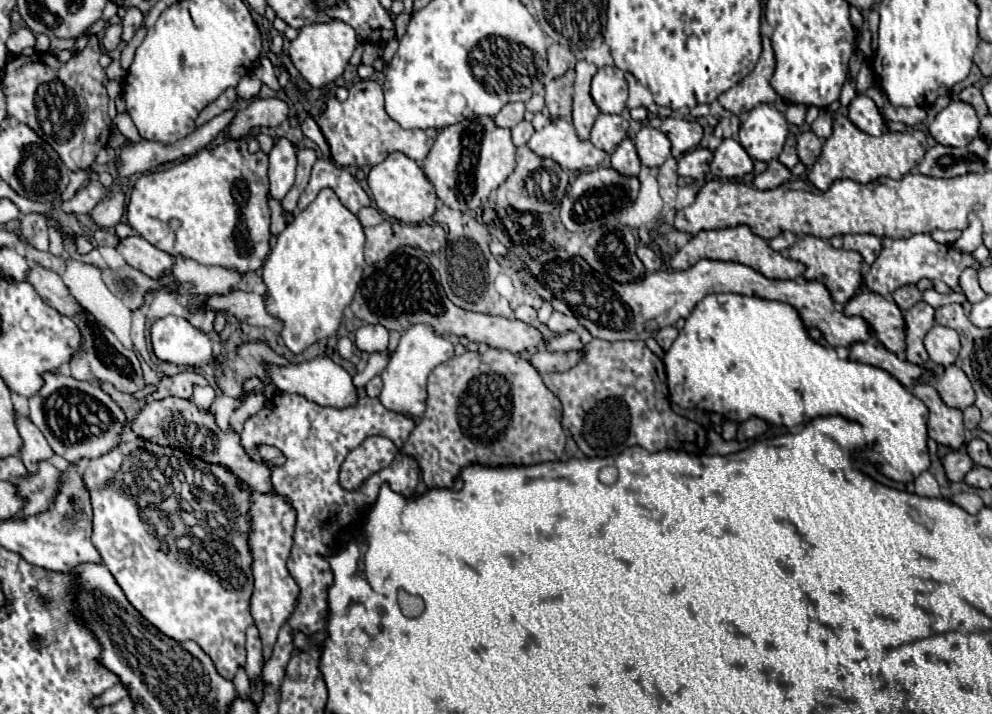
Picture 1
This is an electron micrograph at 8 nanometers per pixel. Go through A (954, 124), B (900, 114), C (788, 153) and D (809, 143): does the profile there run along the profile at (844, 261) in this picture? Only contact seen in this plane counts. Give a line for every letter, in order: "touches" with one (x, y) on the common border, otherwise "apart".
A: apart
B: apart
C: apart
D: apart

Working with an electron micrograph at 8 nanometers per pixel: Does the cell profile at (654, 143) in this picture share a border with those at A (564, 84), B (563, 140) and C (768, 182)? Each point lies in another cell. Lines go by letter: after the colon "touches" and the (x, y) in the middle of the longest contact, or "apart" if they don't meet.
A: apart
B: apart
C: apart

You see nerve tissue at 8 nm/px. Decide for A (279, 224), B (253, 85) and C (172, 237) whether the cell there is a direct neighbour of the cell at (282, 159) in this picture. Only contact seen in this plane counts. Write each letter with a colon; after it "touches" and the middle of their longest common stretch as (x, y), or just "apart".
A: touches (274, 197)
B: apart
C: touches (267, 173)

